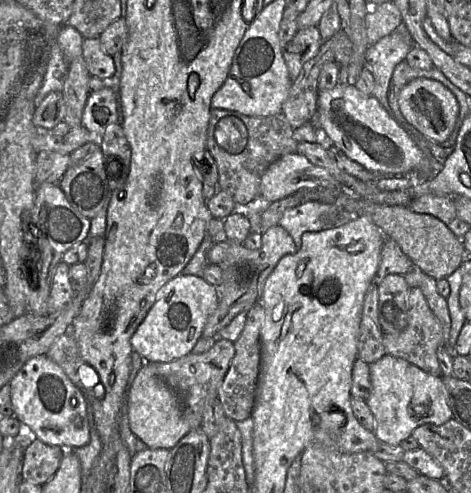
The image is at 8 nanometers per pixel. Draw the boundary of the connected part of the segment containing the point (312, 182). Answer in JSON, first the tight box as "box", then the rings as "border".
{"box":[260,154,342,203],"border":[[[286,154],[272,163],[261,177],[260,197],[274,203],[298,192],[317,187],[342,187],[324,168],[315,166],[305,156]]]}

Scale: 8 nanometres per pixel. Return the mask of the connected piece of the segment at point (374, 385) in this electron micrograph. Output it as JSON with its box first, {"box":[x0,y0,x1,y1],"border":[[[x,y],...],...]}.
{"box":[365,355,452,446],"border":[[[384,355],[369,365],[371,392],[365,400],[375,419],[377,439],[397,446],[423,424],[441,425],[452,419],[448,393],[442,377],[433,376],[404,359]]]}

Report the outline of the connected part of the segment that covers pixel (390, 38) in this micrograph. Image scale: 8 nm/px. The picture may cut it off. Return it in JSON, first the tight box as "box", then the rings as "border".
{"box":[365,25,413,114],"border":[[[399,25],[391,34],[369,45],[365,54],[365,66],[369,66],[375,85],[372,95],[391,114],[388,104],[388,87],[395,66],[406,59],[413,40],[406,26]]]}

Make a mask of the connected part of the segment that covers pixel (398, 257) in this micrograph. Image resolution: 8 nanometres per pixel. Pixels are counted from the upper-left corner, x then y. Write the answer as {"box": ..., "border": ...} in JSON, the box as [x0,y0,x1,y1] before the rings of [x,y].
{"box":[373,238,415,286],"border":[[[386,238],[381,251],[379,267],[373,279],[373,284],[378,286],[389,274],[404,276],[414,268],[415,265],[402,251],[400,246],[391,238]]]}

